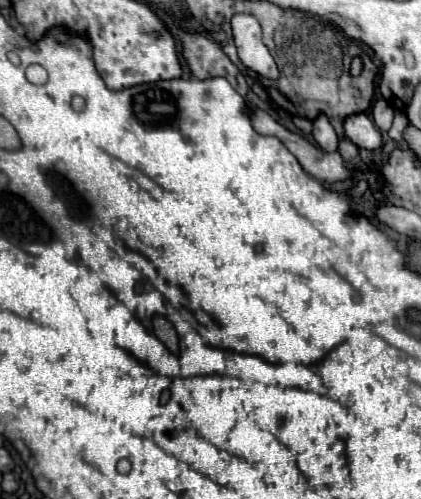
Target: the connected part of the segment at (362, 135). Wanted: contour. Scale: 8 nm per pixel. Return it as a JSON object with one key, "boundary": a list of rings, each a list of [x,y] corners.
{"boundary":[[[363,112],[361,114],[353,114],[353,116],[349,116],[345,120],[345,134],[359,148],[375,150],[375,148],[379,148],[383,144],[381,142],[381,132],[371,122],[371,118],[367,114],[363,114]]]}

